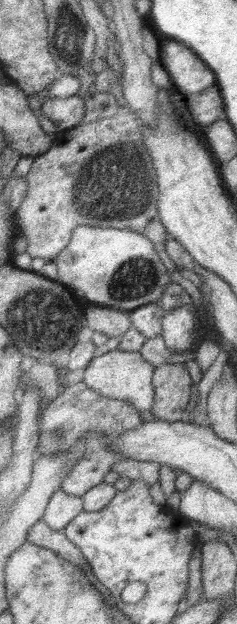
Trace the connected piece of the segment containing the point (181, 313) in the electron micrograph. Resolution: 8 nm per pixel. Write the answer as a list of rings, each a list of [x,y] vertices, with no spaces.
[[[180,306],[170,310],[162,318],[162,334],[164,344],[172,352],[186,352],[194,342],[194,316],[190,306]]]

